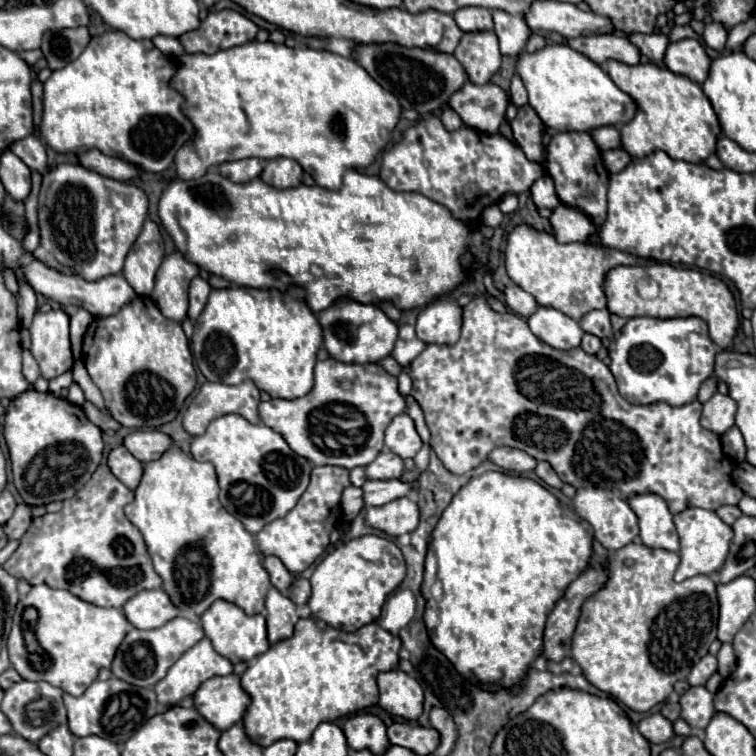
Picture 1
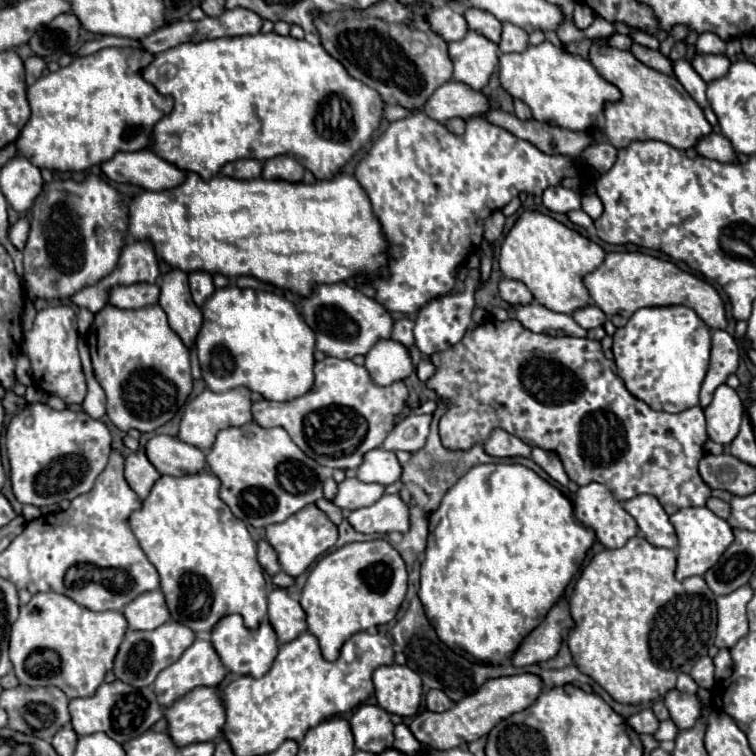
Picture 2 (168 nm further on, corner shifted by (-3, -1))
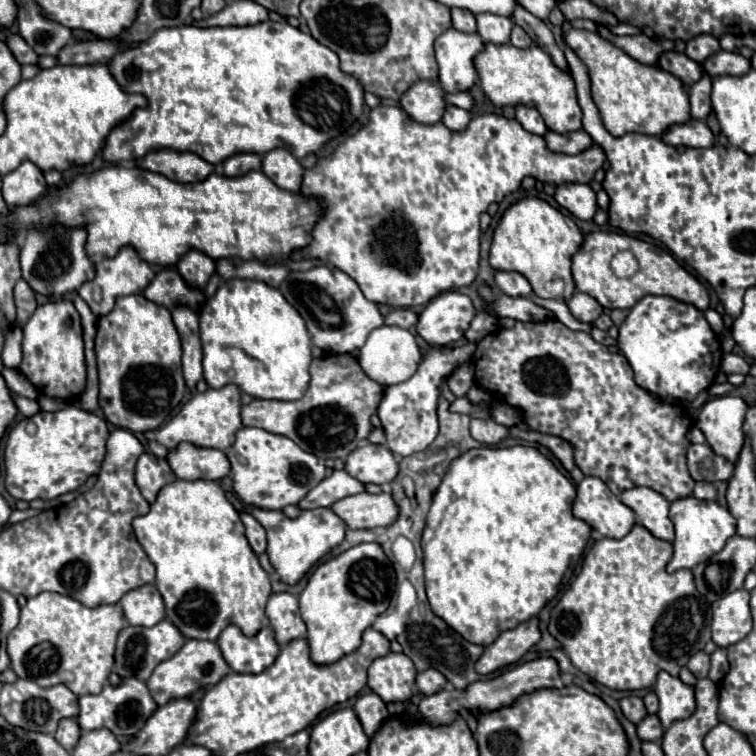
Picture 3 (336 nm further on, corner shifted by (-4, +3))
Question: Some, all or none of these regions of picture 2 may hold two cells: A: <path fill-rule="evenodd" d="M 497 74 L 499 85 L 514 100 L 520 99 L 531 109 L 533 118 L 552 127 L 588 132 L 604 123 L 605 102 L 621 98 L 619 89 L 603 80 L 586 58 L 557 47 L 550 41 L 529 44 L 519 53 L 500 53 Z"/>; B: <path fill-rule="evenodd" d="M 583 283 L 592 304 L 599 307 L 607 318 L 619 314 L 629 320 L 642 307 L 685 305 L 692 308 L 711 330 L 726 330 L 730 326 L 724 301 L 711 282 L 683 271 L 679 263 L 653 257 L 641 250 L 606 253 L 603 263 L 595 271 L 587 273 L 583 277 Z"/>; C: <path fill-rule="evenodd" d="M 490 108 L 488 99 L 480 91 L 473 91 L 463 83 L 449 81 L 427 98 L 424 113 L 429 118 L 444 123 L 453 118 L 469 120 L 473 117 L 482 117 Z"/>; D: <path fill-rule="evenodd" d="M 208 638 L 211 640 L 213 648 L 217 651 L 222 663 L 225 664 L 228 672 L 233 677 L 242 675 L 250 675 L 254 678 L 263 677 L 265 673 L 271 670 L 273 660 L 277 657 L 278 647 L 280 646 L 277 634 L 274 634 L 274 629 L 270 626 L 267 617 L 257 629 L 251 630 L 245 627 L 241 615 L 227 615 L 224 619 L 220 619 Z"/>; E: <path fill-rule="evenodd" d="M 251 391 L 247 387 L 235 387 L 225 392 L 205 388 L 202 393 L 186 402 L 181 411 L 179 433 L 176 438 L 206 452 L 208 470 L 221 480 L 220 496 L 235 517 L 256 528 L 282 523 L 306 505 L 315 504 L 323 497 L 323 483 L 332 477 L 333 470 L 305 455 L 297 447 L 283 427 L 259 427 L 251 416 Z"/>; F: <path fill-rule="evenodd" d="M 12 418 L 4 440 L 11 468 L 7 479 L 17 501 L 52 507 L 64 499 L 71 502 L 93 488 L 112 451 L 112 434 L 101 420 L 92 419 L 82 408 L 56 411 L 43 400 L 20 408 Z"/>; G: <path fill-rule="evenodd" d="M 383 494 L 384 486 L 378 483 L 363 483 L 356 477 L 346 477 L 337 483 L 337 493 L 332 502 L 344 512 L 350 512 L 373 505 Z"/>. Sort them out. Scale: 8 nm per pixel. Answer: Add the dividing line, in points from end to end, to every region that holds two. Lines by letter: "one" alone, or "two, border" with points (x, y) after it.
A: one
B: one
C: one
D: one
E: two, border (252, 422), (249, 421), (240, 426), (222, 428), (206, 452)
F: one
G: one

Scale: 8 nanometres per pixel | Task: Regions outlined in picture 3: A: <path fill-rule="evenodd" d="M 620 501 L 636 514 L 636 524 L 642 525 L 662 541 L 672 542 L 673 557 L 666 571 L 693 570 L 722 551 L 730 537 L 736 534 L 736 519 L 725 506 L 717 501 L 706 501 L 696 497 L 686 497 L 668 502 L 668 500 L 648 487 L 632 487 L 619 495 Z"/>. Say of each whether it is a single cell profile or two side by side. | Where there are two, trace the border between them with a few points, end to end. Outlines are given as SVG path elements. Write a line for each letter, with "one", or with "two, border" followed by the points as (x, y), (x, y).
A: two, border (671, 504), (668, 515), (674, 530), (672, 542)

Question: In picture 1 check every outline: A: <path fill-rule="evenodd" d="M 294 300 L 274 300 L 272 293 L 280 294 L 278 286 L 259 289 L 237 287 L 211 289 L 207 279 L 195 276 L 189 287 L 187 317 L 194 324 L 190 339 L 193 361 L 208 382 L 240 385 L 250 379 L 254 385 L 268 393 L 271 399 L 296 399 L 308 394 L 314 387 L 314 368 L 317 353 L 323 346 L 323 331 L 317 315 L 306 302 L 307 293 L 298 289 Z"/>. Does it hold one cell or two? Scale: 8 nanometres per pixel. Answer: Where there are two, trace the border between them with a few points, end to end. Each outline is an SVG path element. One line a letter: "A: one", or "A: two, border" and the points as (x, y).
A: two, border (211, 289), (205, 305), (194, 321)

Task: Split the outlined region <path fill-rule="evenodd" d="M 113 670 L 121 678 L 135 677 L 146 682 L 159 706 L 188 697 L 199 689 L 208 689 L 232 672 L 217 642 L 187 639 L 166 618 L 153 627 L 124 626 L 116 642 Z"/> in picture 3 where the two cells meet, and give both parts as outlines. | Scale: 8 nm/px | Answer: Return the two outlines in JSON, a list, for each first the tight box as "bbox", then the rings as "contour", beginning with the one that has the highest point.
[{"bbox":[113,618,187,682],"contour":[[[166,618],[153,627],[126,625],[118,635],[113,670],[121,678],[135,677],[146,682],[152,676],[155,667],[176,655],[185,641],[187,641],[186,636]]]},{"bbox":[146,639,232,706],"contour":[[[187,639],[176,655],[155,667],[152,676],[146,680],[146,686],[149,687],[156,704],[162,706],[174,699],[188,697],[199,689],[208,689],[231,672],[232,670],[220,652],[217,642]]]}]

